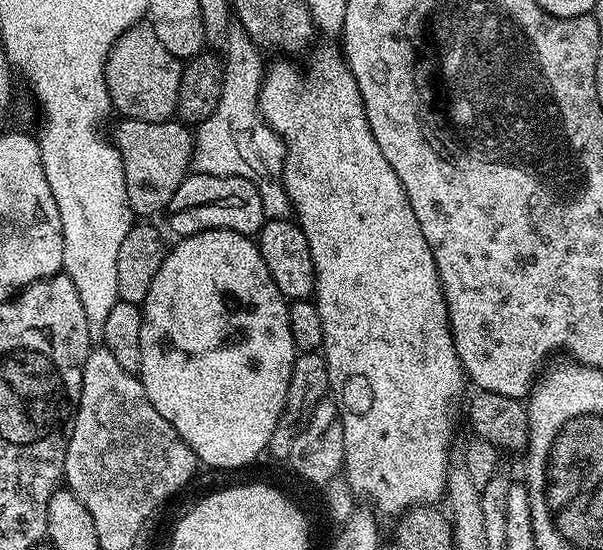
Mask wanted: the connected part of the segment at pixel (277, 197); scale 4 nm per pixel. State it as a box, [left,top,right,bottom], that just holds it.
[191,21,290,217]

